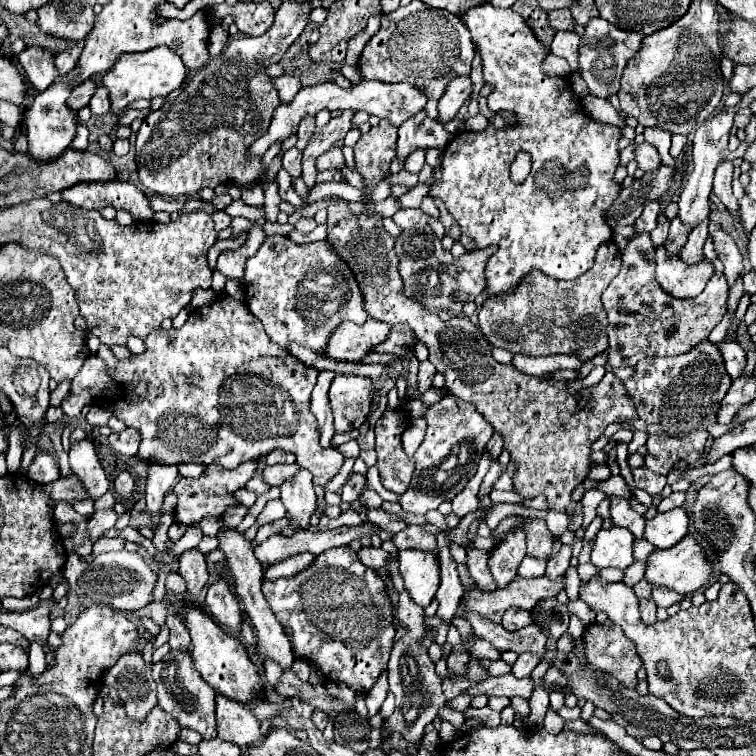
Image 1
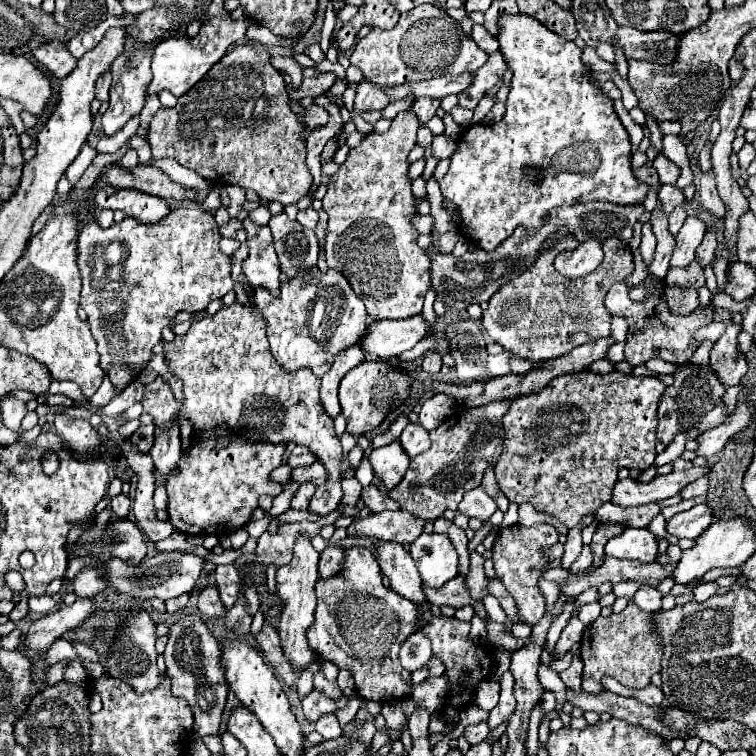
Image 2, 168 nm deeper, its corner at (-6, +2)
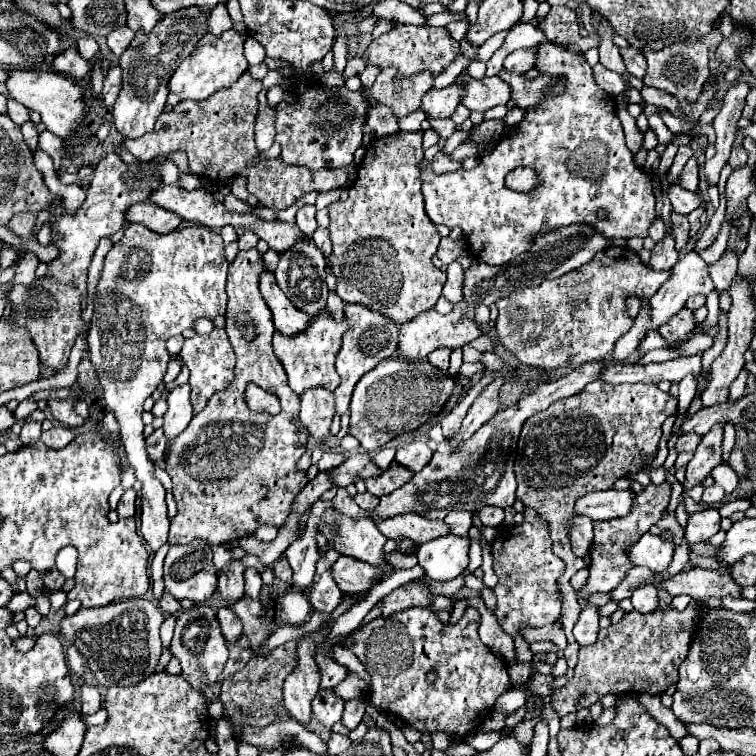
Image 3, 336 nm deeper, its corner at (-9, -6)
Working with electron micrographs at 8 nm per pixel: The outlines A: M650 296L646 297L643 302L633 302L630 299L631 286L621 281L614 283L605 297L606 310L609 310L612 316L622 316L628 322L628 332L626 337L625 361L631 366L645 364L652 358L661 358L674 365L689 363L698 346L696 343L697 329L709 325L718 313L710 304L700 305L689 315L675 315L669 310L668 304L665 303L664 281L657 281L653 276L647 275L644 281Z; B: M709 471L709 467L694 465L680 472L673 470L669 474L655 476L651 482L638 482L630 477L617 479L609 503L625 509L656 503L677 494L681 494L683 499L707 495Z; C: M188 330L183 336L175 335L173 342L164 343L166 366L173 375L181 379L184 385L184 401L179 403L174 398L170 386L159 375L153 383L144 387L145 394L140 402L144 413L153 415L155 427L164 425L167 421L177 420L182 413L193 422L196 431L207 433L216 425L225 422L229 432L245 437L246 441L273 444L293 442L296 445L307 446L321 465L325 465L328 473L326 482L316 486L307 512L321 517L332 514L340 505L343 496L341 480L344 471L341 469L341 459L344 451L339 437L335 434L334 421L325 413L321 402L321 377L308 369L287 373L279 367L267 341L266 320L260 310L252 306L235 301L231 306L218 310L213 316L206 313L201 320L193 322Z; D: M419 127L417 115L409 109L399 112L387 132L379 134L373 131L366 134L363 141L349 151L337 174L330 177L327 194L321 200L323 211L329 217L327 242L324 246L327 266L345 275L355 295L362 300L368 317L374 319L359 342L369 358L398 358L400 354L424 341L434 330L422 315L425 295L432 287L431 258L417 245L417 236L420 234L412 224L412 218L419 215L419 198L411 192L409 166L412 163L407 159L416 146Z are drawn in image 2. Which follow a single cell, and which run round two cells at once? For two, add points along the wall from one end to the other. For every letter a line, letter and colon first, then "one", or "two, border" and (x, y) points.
A: one
B: two, border (707, 476), (704, 475), (691, 481), (680, 493)
C: one
D: two, border (421, 314), (417, 313), (398, 319), (387, 318), (374, 321)

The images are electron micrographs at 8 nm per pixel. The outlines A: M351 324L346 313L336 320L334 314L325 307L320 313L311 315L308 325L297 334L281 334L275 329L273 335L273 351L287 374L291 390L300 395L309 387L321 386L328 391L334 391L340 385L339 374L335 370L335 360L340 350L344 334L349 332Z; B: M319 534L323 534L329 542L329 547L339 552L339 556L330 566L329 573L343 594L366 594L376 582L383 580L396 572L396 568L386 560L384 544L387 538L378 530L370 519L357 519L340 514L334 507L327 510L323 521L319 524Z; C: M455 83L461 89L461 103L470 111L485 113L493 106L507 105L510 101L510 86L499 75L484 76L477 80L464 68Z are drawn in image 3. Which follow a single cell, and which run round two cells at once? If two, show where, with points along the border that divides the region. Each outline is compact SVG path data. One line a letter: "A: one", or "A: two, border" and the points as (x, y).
A: one
B: two, border (340, 555), (347, 555), (366, 561), (375, 566), (384, 575)
C: one

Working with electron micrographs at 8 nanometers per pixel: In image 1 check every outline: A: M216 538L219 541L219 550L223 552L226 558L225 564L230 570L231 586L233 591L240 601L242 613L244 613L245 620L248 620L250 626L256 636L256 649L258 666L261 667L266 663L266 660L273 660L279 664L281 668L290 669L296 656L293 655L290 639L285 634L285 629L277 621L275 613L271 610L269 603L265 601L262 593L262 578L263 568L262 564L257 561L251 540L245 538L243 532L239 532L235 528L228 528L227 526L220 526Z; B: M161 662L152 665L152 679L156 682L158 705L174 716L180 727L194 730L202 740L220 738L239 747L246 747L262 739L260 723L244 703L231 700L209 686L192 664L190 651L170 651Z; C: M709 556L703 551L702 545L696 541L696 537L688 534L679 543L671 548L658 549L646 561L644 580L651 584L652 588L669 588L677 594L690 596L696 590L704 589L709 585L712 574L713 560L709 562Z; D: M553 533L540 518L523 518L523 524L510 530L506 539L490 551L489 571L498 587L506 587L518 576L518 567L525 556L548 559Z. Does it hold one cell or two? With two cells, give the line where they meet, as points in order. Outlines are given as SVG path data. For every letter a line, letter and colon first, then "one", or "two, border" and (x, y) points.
A: one
B: two, border (216, 692), (214, 712), (215, 730), (218, 736)
C: one
D: two, border (510, 533), (518, 529), (524, 534), (526, 555)

